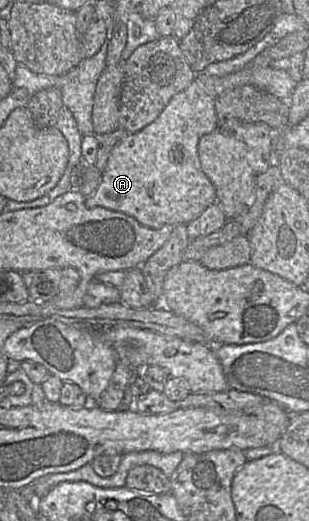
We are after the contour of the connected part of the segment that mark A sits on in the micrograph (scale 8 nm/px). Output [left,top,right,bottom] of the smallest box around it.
[85,79,217,229]

